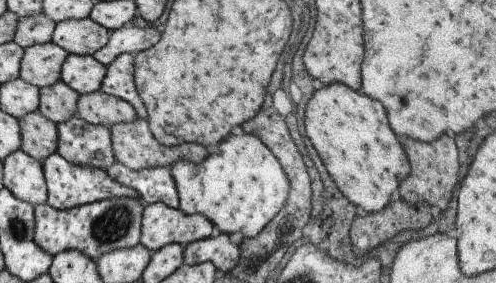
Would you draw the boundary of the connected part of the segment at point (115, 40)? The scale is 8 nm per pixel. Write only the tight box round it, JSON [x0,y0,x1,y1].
[93,21,159,67]

